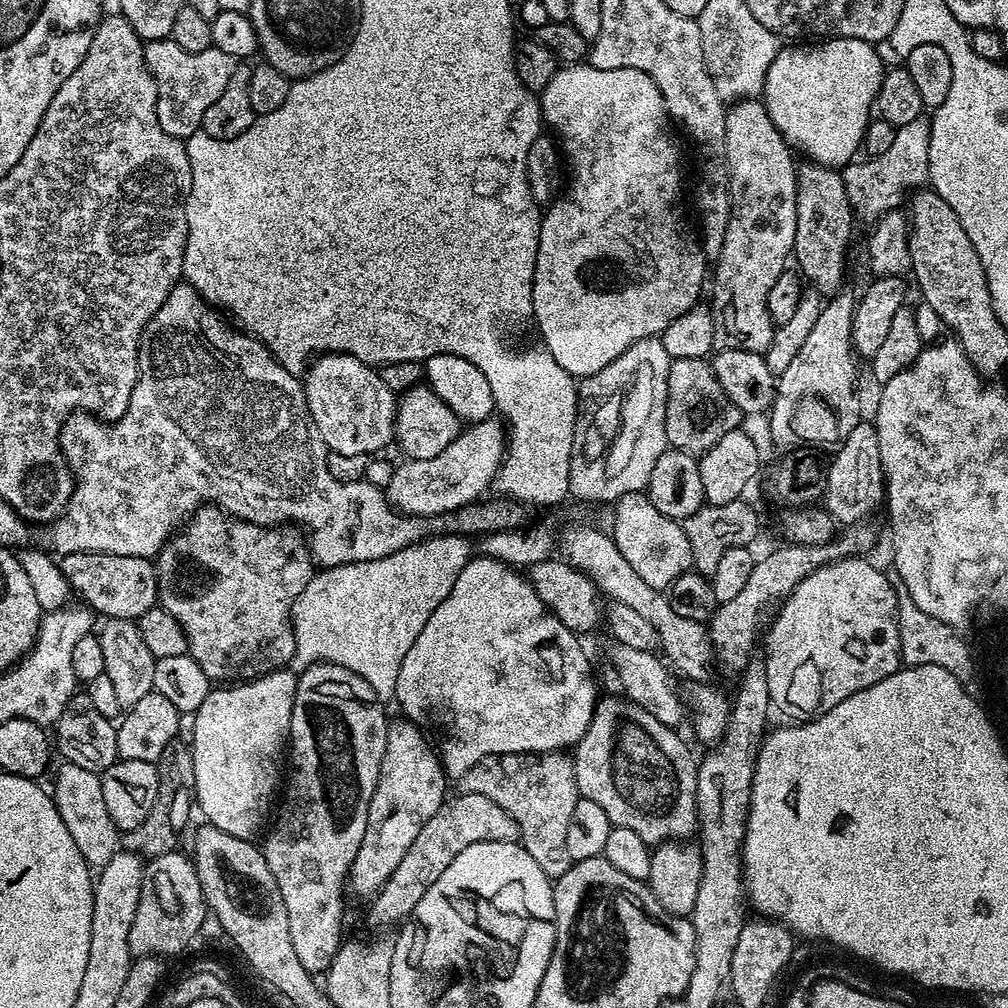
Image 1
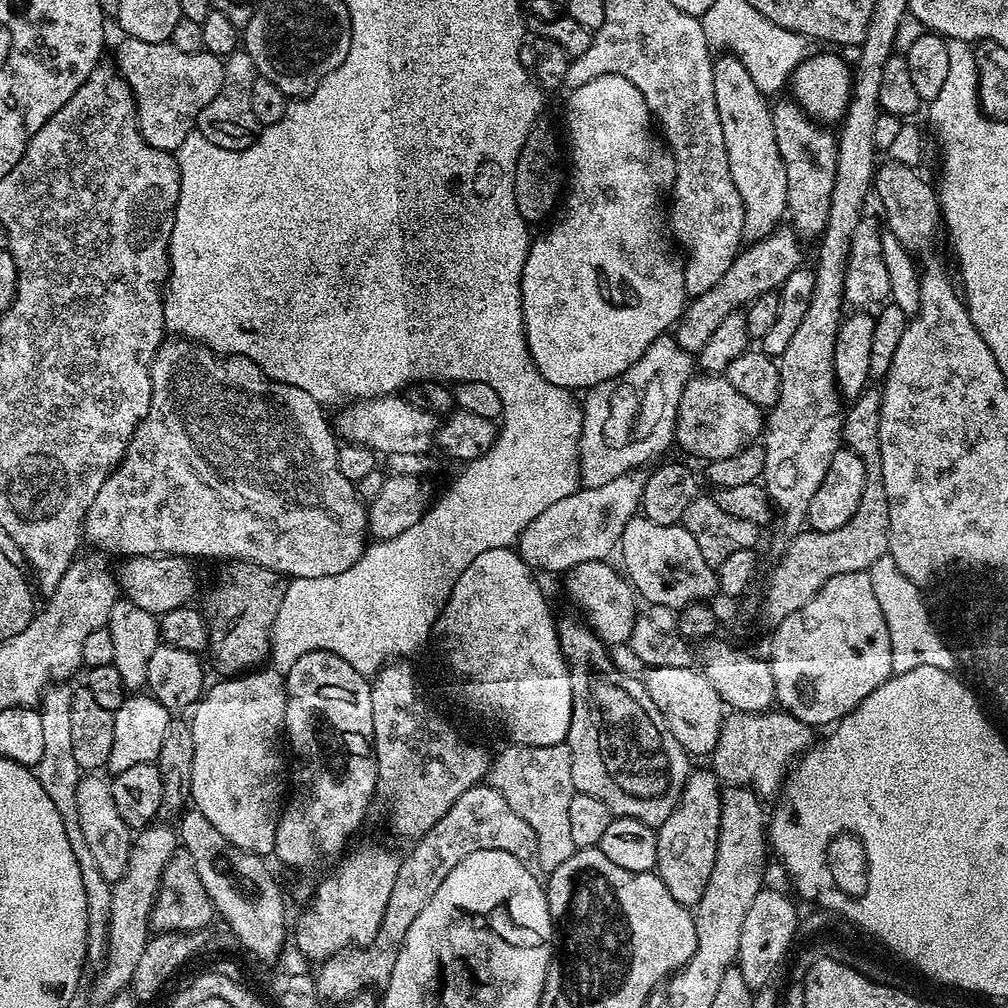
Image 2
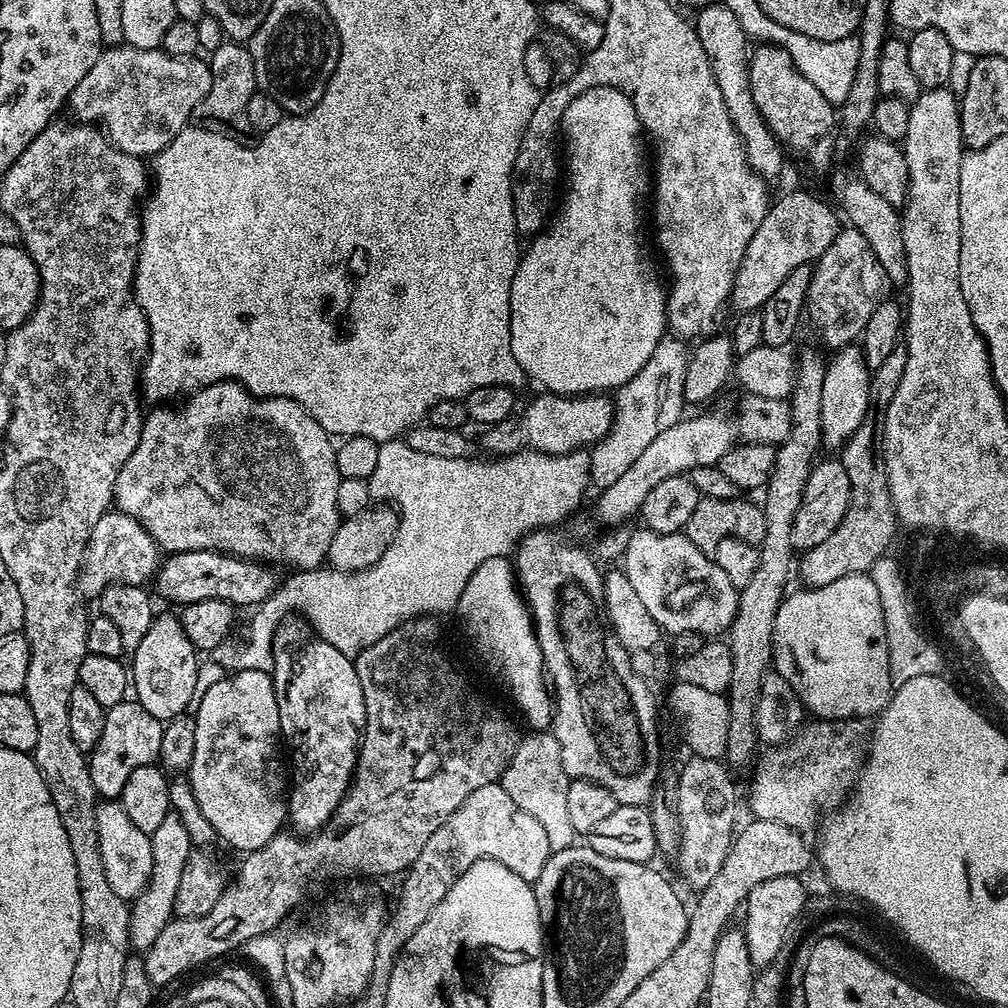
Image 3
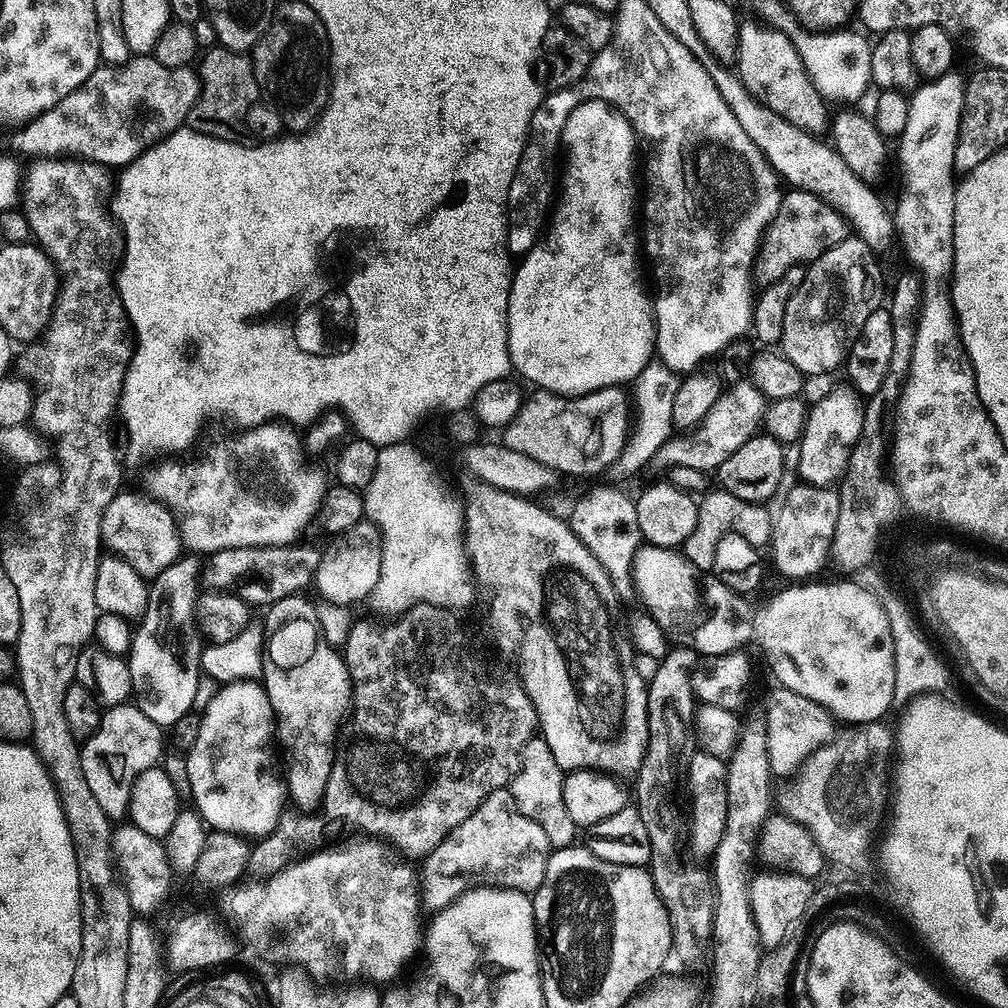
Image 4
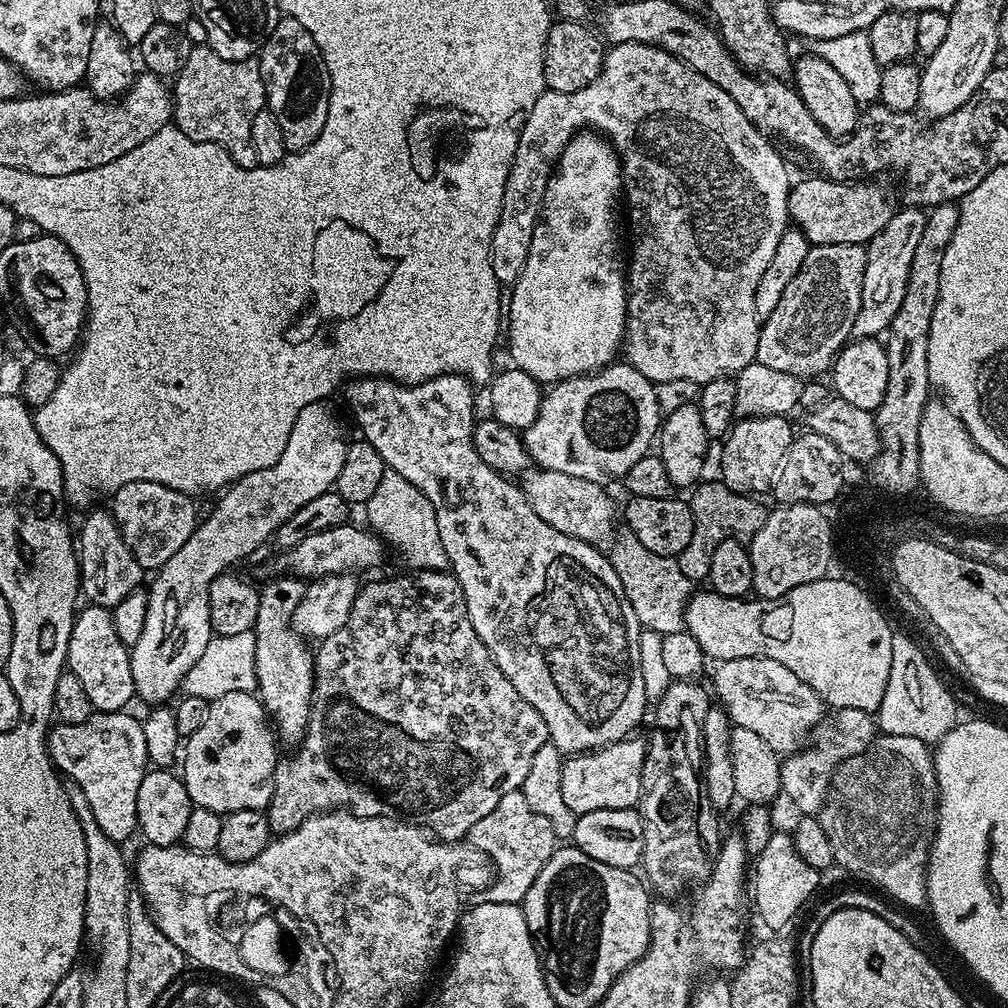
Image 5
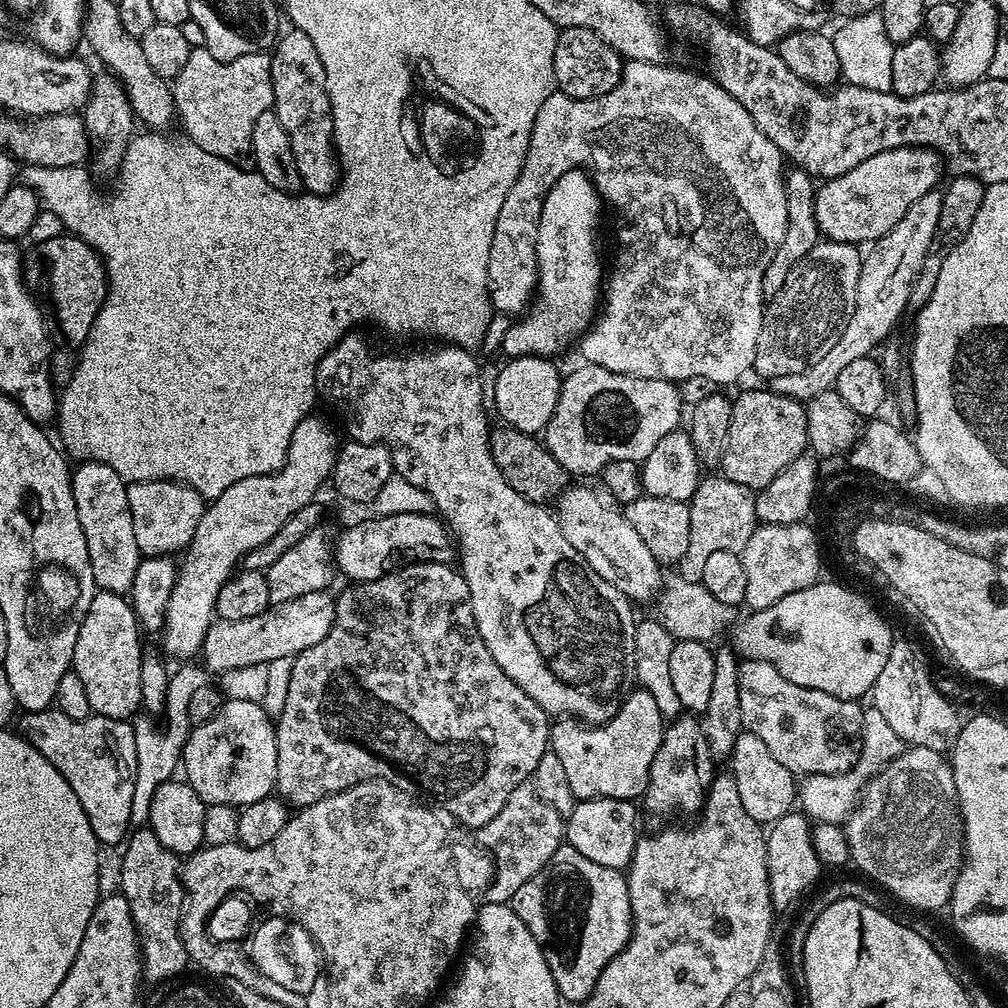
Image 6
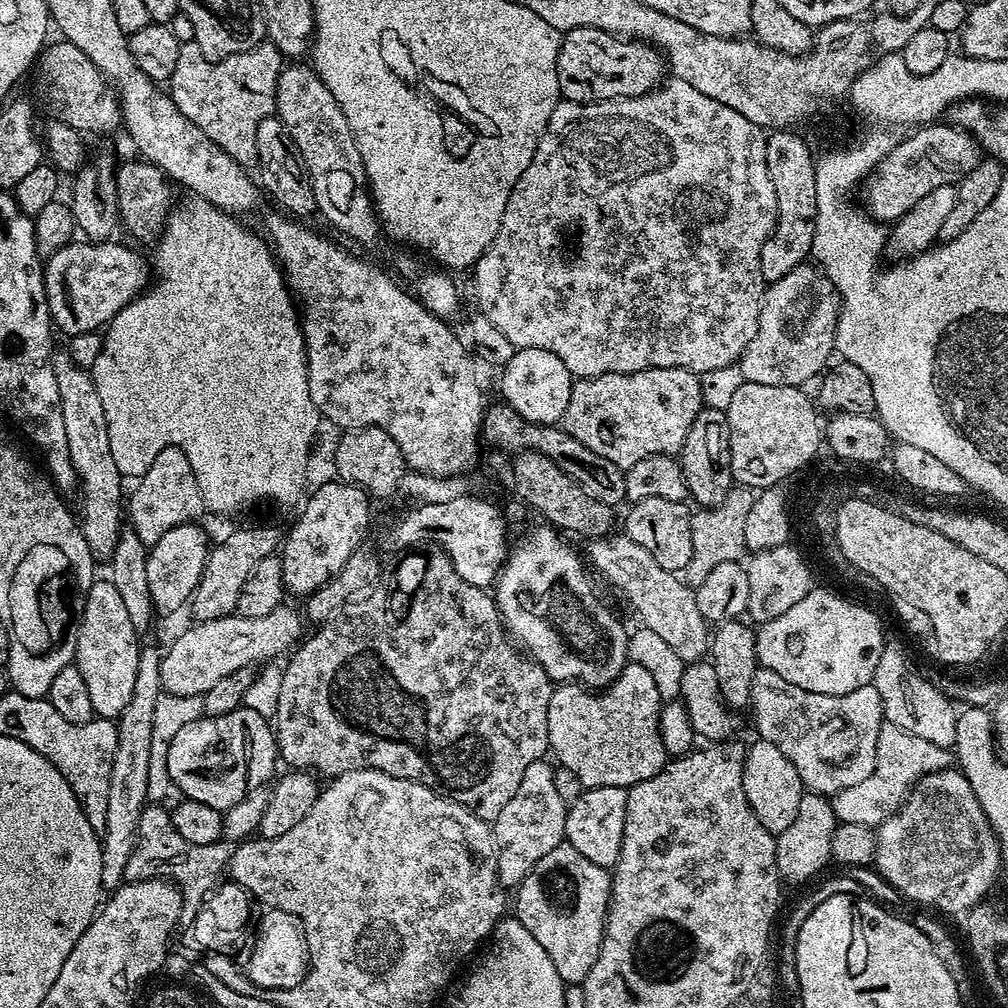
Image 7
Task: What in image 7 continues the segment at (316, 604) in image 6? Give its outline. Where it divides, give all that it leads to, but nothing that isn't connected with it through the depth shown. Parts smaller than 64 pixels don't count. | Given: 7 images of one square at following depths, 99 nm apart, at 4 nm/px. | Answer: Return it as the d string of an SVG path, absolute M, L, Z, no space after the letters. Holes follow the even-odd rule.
M281 606L266 614L266 618L233 614L193 623L193 628L186 629L168 649L163 649L160 657L161 689L169 696L200 698L206 690L210 690L210 686L214 686L214 682L226 678L226 674L234 674L234 670L251 669L252 664L260 666L275 661L272 660L275 656L283 657L289 650L295 649L305 635L305 617L301 613L300 617L288 607Z

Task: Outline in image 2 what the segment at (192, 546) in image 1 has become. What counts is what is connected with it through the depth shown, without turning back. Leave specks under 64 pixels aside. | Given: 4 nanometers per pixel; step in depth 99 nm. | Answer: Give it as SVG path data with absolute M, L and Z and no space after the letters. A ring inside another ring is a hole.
M232 562L220 576L208 600L208 650L212 664L224 678L247 673L269 659L272 651L272 623L280 602L282 577L257 564Z

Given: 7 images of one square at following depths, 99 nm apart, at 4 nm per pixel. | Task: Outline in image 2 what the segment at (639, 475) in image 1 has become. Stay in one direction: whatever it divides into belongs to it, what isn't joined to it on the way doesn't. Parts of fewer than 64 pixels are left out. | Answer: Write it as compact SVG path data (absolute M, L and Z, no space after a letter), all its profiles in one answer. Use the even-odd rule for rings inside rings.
M665 334L654 338L654 342L650 342L650 346L646 350L646 354L642 354L642 358L638 358L638 362L634 362L634 366L630 366L624 372L634 376L634 388L632 392L638 396L630 398L630 402L636 402L636 422L644 424L648 420L654 420L652 428L644 428L644 434L652 432L652 436L632 436L632 446L628 448L628 452L614 452L612 460L602 460L602 462L586 462L586 466L580 466L580 483L585 488L606 486L608 482L619 478L627 472L636 469L643 469L647 460L652 460L655 456L660 456L668 447L673 447L674 437L676 434L676 415L678 414L678 402L682 398L682 390L688 381L694 375L694 356L691 352L684 352L682 346L678 346L675 335Z

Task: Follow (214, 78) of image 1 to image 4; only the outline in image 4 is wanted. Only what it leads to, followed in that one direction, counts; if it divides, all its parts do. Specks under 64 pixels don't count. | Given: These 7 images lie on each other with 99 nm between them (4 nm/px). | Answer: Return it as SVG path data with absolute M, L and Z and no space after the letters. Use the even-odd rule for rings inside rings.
M150 54L133 55L124 64L101 66L78 86L62 102L58 102L42 115L35 116L27 124L17 127L12 136L13 153L27 158L79 158L102 164L109 169L123 169L124 165L137 160L152 144L164 140L171 132L185 127L190 110L200 93L200 77L191 67L171 68L162 66Z

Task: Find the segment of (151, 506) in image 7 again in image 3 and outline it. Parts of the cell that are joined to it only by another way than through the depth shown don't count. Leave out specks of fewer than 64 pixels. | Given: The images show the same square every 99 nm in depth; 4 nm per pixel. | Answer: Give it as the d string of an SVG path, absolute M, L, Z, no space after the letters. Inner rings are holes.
M119 510L106 511L94 525L88 549L84 551L84 563L80 566L78 581L79 595L99 598L109 584L147 585L155 577L161 563L161 549L157 548L154 538L150 538L150 534L137 520Z

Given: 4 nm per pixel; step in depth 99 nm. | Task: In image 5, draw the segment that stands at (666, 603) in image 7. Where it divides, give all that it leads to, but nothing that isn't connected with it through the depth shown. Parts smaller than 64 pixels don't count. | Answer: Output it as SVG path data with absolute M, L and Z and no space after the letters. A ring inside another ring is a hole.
M529 470L523 473L522 487L534 514L542 518L554 530L585 540L588 544L603 545L603 540L612 532L612 500L608 488L586 478L574 478L574 474L558 474L558 470Z

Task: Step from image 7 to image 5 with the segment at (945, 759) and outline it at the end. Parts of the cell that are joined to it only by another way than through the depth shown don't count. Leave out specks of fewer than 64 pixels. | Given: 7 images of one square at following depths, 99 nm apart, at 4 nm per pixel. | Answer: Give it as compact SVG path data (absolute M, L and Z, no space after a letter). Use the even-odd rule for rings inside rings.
M842 708L836 717L825 718L812 729L810 743L798 752L785 755L780 765L781 793L797 808L797 813L816 816L823 808L834 784L836 766L854 754L862 754L878 735L878 724L873 713Z

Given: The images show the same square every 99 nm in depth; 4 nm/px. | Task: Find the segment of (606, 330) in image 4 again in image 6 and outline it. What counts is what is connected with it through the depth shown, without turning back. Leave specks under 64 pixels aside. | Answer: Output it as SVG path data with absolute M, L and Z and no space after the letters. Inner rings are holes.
M572 168L566 174L562 174L562 178L558 178L558 182L554 182L554 186L550 186L550 190L544 195L542 202L542 214L538 218L538 234L536 235L536 290L532 297L530 307L504 332L504 348L508 351L509 357L514 356L542 356L545 358L555 357L555 352L560 352L568 343L575 341L584 335L589 328L592 327L593 320L598 315L598 305L602 300L602 281L606 276L606 268L600 265L600 252L596 249L596 227L600 224L600 208L602 209L602 201L600 193L596 190L593 177L585 172L582 168Z

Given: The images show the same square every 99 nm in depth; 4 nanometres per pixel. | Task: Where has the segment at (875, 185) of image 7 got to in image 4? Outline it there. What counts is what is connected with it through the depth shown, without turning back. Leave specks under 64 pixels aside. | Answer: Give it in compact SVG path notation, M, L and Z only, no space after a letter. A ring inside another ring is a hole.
M788 190L780 197L778 214L770 222L760 241L760 251L754 265L754 280L757 285L773 284L792 264L807 265L817 260L822 253L838 246L850 235L848 221L826 201L813 193Z

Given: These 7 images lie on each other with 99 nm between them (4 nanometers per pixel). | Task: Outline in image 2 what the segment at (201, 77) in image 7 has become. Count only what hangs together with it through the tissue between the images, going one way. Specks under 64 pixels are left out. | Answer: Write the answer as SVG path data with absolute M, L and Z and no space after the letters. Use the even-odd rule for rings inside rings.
M243 50L231 52L229 56L223 57L223 62L222 90L218 90L218 94L214 94L214 99L207 104L206 110L202 110L202 114L198 114L195 131L201 132L206 138L210 138L210 142L214 142L214 146L222 146L226 150L236 152L240 148L250 147L256 141L262 128L262 125L254 118L254 109L250 106L250 90L254 86L258 73L250 54Z

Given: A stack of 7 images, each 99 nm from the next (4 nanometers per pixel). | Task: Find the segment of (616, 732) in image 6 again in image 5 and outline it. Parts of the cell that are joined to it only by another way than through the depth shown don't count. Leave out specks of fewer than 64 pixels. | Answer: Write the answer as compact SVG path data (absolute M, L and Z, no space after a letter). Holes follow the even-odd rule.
M643 739L619 740L593 752L582 752L567 757L562 766L562 795L566 806L574 814L590 814L590 810L622 810L636 808L642 790L642 766L646 758L647 743Z

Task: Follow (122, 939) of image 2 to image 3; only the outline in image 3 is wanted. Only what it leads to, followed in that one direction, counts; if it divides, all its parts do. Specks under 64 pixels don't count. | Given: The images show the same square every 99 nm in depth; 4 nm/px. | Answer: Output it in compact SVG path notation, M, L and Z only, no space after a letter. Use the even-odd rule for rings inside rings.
M169 810L158 830L151 832L152 838L152 873L148 885L141 890L140 895L131 901L128 917L129 945L137 953L143 954L158 939L158 934L166 930L166 926L174 919L174 898L178 898L178 885L182 882L182 870L186 870L186 862L194 850L191 837L186 834L179 814Z

